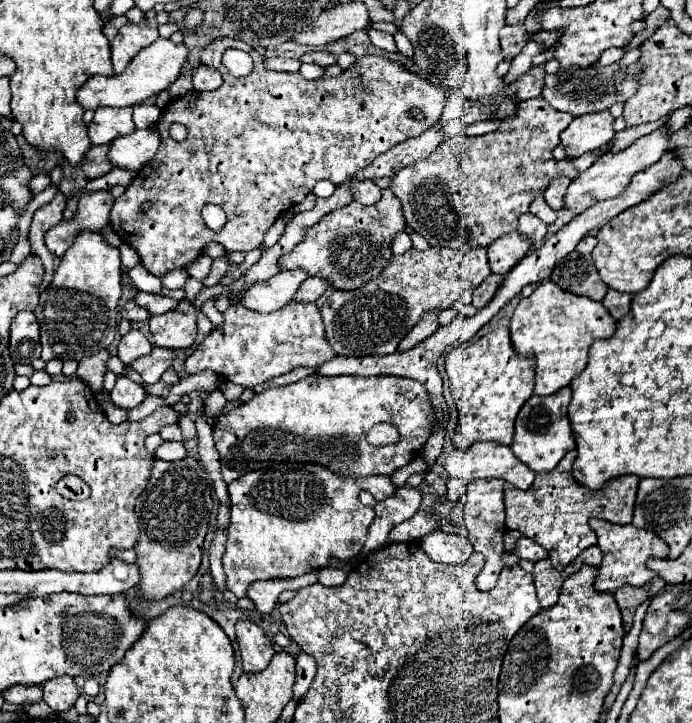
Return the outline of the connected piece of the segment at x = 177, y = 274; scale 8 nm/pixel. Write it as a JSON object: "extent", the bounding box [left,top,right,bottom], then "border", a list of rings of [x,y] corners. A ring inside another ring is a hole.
{"extent":[161,269,189,290],"border":[[[178,269],[163,276],[161,282],[165,288],[170,290],[183,289],[188,278],[189,275],[185,269]]]}

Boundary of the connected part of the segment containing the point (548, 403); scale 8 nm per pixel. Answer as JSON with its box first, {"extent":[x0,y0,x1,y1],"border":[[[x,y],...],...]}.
{"extent":[513,387,575,473],"border":[[[563,387],[553,395],[539,397],[533,395],[529,397],[527,405],[521,407],[517,421],[515,421],[515,437],[513,437],[513,453],[535,473],[543,471],[553,471],[557,463],[565,457],[567,451],[575,449],[569,417],[567,417],[567,407],[571,401],[571,389]]]}

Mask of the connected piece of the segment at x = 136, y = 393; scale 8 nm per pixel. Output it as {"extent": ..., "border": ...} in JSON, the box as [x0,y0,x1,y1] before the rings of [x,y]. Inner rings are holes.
{"extent":[111,377,145,409],"border":[[[119,377],[117,385],[111,391],[111,401],[121,409],[133,409],[145,399],[143,385],[133,383],[129,377]]]}

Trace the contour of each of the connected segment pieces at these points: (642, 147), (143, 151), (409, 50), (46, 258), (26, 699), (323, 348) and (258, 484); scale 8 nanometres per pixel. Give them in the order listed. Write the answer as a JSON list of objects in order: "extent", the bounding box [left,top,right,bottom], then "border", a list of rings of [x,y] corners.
[{"extent":[565,127,671,213],"border":[[[663,127],[653,131],[651,135],[645,135],[641,139],[637,139],[631,147],[627,147],[625,151],[619,151],[619,153],[605,153],[601,159],[597,159],[587,171],[583,171],[567,189],[567,195],[565,195],[565,209],[573,211],[573,213],[583,213],[587,207],[593,207],[595,203],[599,201],[605,201],[605,199],[613,199],[613,197],[619,197],[625,187],[629,185],[631,177],[645,169],[645,167],[651,167],[653,163],[657,163],[661,159],[661,155],[669,149],[669,137],[671,133],[665,131]]]},{"extent":[109,127,161,171],"border":[[[157,127],[149,129],[137,129],[131,135],[117,137],[117,141],[111,143],[109,159],[113,161],[113,167],[123,167],[131,171],[139,171],[145,163],[149,163],[159,147],[161,135],[157,133]]]},{"extent":[394,31,414,59],"border":[[[398,31],[394,35],[394,39],[397,45],[397,49],[402,54],[402,56],[406,59],[412,59],[414,51],[407,37],[401,31]]]},{"extent":[29,191,67,293],"border":[[[57,191],[55,197],[53,197],[53,201],[47,203],[47,205],[43,205],[41,209],[37,209],[35,215],[33,215],[33,223],[31,223],[31,229],[29,229],[29,243],[31,243],[31,251],[45,265],[45,277],[43,277],[43,281],[39,285],[39,293],[51,283],[51,279],[53,279],[53,267],[55,267],[55,257],[45,247],[43,237],[45,237],[47,229],[51,229],[53,225],[57,225],[63,219],[65,205],[67,205],[67,197],[61,191]]]},{"extent":[3,685,43,705],"border":[[[15,685],[9,687],[7,691],[3,691],[3,697],[7,703],[13,705],[31,705],[31,703],[39,703],[43,697],[41,687],[27,687],[27,685]]]},{"extent":[185,301,335,387],"border":[[[291,301],[283,309],[263,315],[243,305],[231,305],[223,313],[223,323],[215,327],[185,361],[185,373],[201,373],[213,369],[227,381],[241,387],[255,387],[285,375],[297,367],[317,367],[335,357],[325,339],[325,325],[315,303]]]},{"extent":[223,463,395,597],"border":[[[281,463],[267,471],[253,471],[229,485],[231,495],[231,523],[227,535],[227,551],[223,555],[223,569],[227,575],[227,589],[237,597],[247,593],[253,581],[299,577],[329,565],[335,557],[349,561],[357,557],[365,545],[369,525],[375,519],[375,509],[359,501],[361,491],[369,491],[375,501],[385,501],[395,493],[395,485],[385,475],[373,477],[341,477],[321,465],[311,463]]]}]

